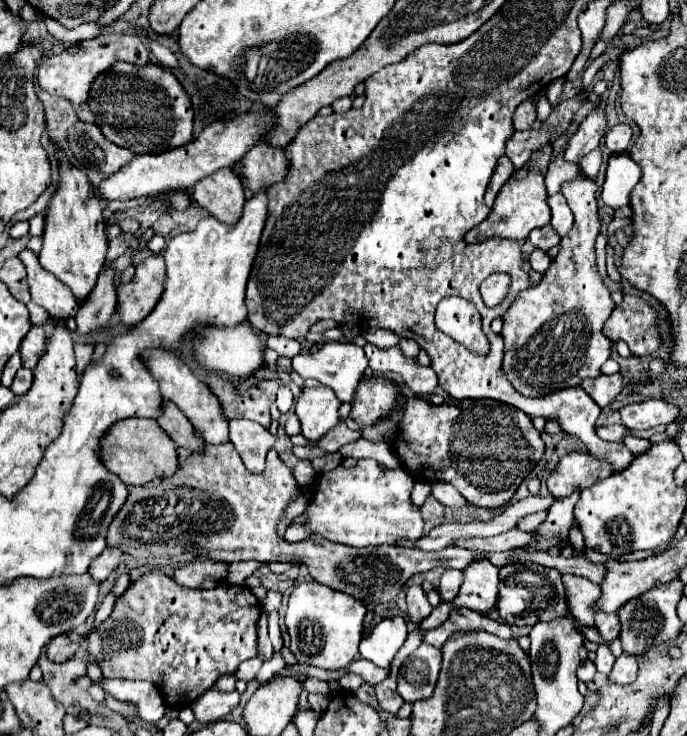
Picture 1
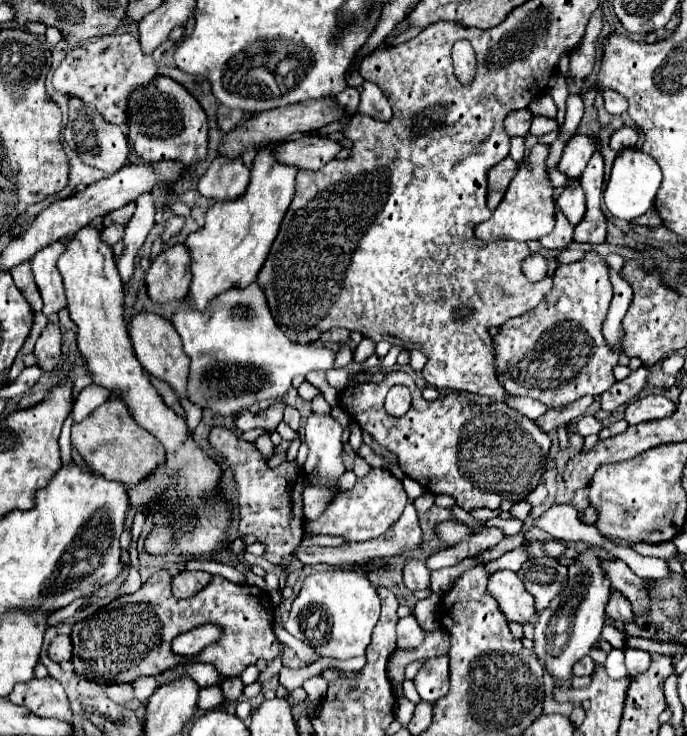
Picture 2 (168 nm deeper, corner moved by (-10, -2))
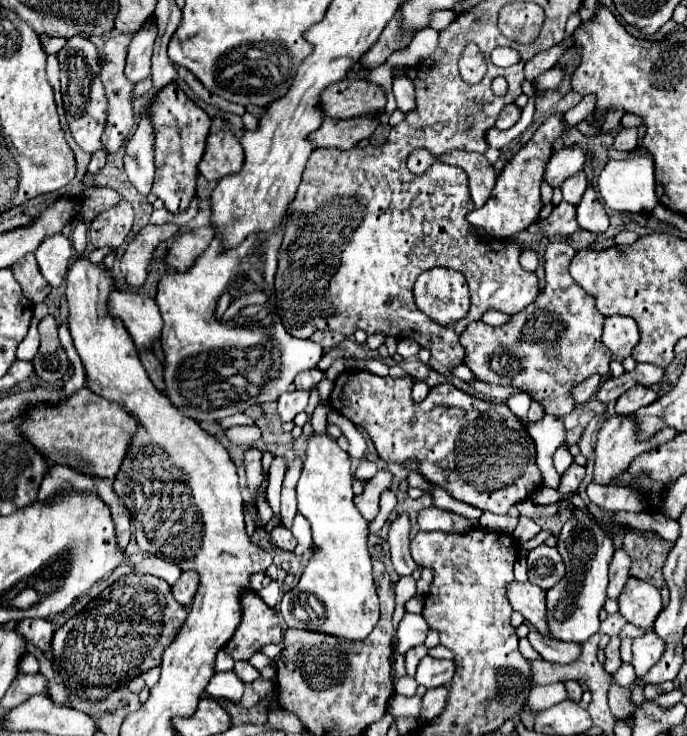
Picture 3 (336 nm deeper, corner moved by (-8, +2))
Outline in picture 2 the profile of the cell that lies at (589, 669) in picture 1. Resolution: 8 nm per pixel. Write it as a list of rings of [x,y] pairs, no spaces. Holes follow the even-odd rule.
[[[584,656],[576,666],[574,666],[574,674],[576,676],[592,676],[596,670],[596,662],[590,656]]]

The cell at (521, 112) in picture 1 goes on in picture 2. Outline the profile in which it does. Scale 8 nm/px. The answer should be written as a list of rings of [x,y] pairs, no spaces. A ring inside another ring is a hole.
[[[528,108],[510,112],[504,120],[504,128],[506,128],[506,132],[510,132],[510,136],[528,136],[532,118],[534,118],[534,114]]]

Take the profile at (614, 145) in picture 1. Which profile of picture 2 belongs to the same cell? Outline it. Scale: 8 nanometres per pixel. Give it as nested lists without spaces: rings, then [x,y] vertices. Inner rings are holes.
[[[624,126],[624,128],[620,128],[620,130],[616,130],[616,132],[612,134],[612,138],[610,138],[610,148],[612,148],[614,152],[622,152],[622,150],[626,150],[626,148],[634,148],[636,142],[638,142],[638,132],[636,132],[634,128]]]

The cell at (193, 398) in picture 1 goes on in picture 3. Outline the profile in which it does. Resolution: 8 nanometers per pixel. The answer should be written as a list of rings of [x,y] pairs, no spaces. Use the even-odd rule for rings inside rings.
[[[112,288],[112,294],[108,294],[108,314],[124,322],[136,348],[152,348],[152,342],[160,338],[162,316],[154,298]]]

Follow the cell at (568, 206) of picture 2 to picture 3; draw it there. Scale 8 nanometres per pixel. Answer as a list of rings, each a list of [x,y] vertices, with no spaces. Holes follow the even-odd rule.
[[[576,172],[576,176],[568,178],[564,184],[562,184],[562,194],[564,194],[564,200],[570,202],[570,204],[578,204],[584,190],[588,188],[588,178],[584,172]]]

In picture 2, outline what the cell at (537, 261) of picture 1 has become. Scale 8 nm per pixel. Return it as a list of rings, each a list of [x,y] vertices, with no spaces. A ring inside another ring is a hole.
[[[566,248],[566,250],[558,252],[556,262],[558,262],[558,264],[570,264],[570,262],[582,258],[582,256],[584,256],[584,250],[570,250],[570,248]]]

